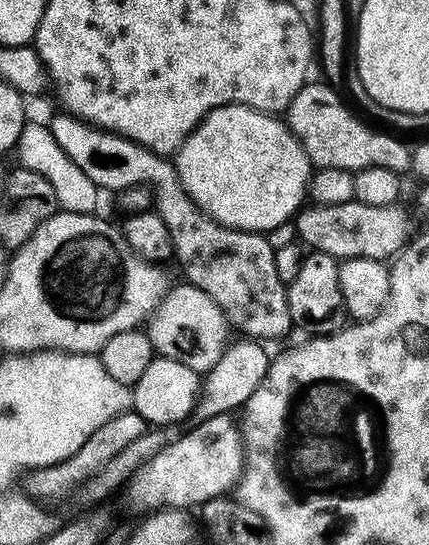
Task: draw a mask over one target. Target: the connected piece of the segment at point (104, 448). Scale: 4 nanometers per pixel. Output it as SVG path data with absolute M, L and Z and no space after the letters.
M127 409L112 420L106 421L104 425L100 425L99 429L92 433L88 441L72 457L68 457L54 466L39 467L36 470L26 472L20 479L21 490L33 498L45 499L44 497L58 495L70 488L74 489L98 473L125 446L144 435L147 429L148 425L144 419L132 409Z

